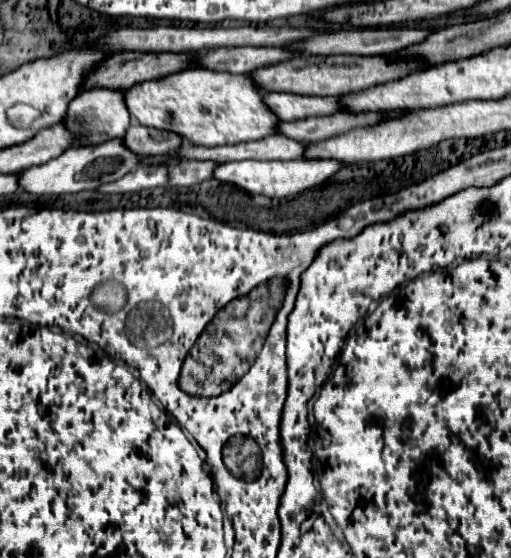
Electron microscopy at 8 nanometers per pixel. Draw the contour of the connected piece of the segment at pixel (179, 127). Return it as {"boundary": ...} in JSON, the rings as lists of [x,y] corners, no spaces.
{"boundary":[[[187,68],[161,80],[135,84],[125,90],[123,96],[129,114],[135,116],[141,126],[179,134],[195,146],[223,146],[265,138],[271,134],[271,124],[277,124],[275,116],[263,108],[263,92],[249,84],[247,74],[231,76],[205,68]]]}

